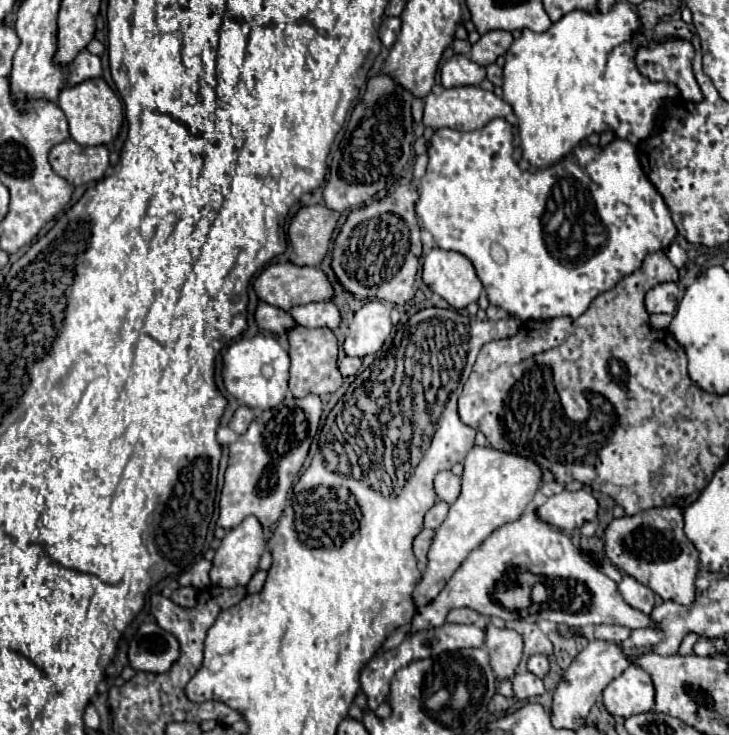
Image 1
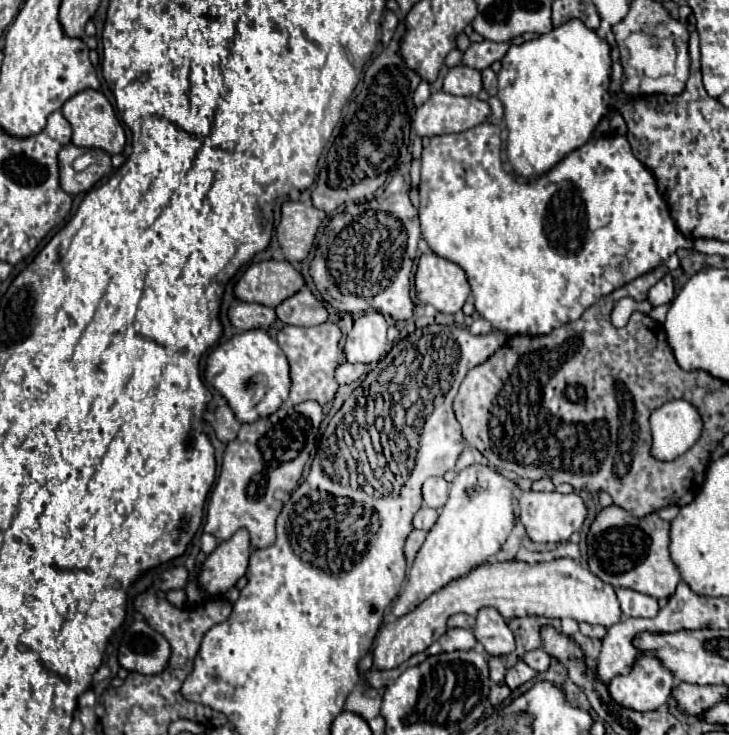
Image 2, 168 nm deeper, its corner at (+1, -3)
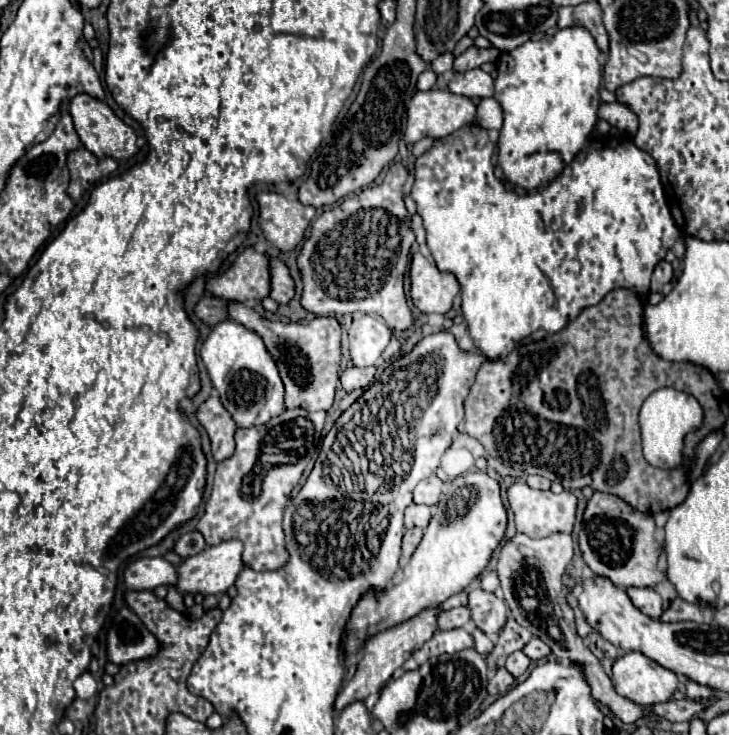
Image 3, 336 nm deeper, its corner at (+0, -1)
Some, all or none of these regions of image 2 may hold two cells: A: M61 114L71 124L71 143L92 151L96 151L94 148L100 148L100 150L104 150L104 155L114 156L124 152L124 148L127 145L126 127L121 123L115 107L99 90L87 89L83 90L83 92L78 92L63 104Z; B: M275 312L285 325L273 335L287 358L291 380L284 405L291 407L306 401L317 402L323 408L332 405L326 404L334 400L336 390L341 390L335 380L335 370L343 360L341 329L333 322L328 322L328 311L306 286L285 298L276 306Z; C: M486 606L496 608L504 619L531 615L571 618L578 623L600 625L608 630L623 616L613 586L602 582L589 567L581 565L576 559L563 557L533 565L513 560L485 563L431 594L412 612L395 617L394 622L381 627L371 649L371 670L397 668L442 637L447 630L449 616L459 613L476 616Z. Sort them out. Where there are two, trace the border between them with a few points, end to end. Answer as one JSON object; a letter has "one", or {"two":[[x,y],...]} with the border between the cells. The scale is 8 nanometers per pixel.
{"A":"one","B":{"two":[[327,321],[309,326],[285,325]]},"C":"one"}

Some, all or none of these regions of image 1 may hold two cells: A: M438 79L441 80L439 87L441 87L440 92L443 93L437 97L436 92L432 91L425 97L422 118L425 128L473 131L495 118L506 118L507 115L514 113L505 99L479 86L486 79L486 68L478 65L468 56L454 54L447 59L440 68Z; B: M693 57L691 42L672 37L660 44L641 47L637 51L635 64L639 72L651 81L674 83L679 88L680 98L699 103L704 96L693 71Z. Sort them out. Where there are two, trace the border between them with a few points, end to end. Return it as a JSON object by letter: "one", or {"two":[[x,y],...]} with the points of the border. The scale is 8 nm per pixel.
{"A":{"two":[[478,86],[466,84],[441,88]]},"B":"one"}

